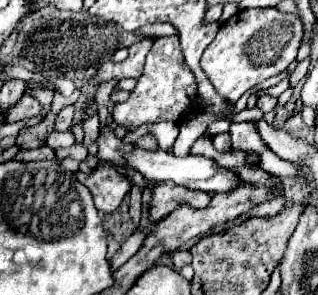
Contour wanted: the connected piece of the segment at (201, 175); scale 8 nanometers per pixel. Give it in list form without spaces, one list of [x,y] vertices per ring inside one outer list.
[[[134,148],[128,156],[126,156],[128,164],[132,168],[136,168],[146,180],[154,180],[154,182],[164,182],[170,180],[174,184],[180,184],[184,188],[190,190],[202,190],[208,194],[228,194],[232,190],[236,190],[238,186],[246,184],[240,176],[236,176],[232,170],[226,170],[222,166],[218,166],[214,160],[206,158],[206,156],[184,156],[184,158],[176,158],[164,150],[142,150],[142,148]]]

